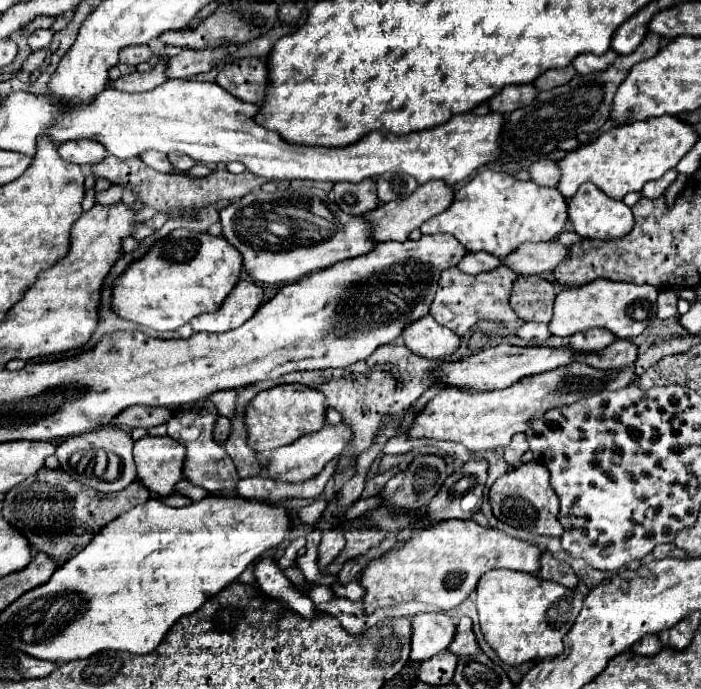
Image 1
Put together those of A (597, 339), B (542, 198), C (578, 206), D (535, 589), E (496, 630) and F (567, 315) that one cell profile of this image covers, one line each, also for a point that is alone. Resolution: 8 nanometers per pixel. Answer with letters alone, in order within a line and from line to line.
A
B
C
D E
F

